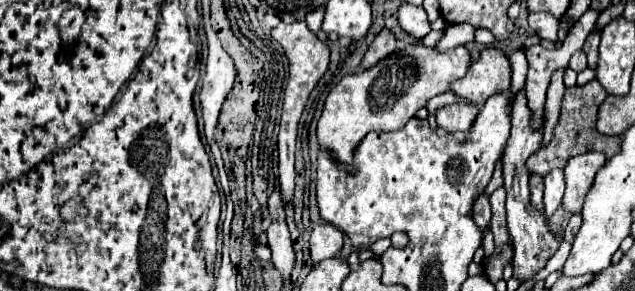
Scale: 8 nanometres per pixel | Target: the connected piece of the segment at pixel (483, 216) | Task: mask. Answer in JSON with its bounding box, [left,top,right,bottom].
[474,194,490,230]

